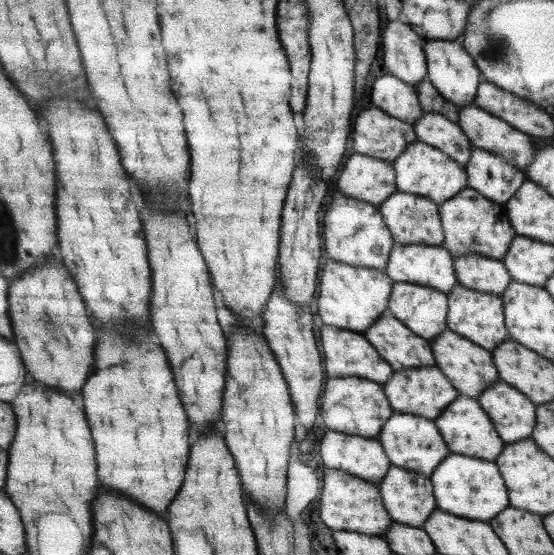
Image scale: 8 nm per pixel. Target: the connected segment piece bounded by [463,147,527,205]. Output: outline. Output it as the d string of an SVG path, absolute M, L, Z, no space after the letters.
M473 147L464 166L467 187L491 202L503 205L517 192L527 176L495 155Z

